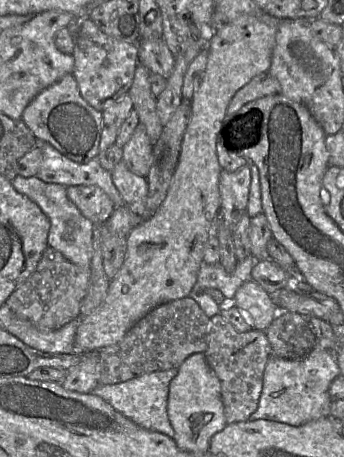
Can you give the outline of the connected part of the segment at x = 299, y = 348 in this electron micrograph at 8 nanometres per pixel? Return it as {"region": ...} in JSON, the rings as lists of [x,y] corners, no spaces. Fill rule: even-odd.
{"region":[[[280,311],[264,331],[271,346],[271,356],[299,360],[313,349],[316,339],[306,317]]]}

